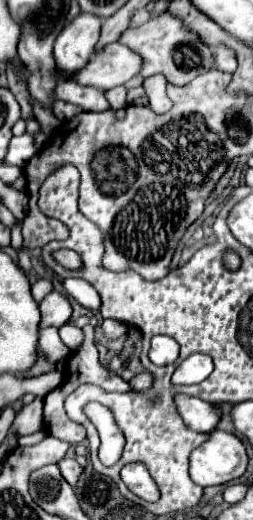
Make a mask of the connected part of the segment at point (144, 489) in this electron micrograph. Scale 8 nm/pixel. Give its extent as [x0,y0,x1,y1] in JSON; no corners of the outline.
[121,463,159,501]

